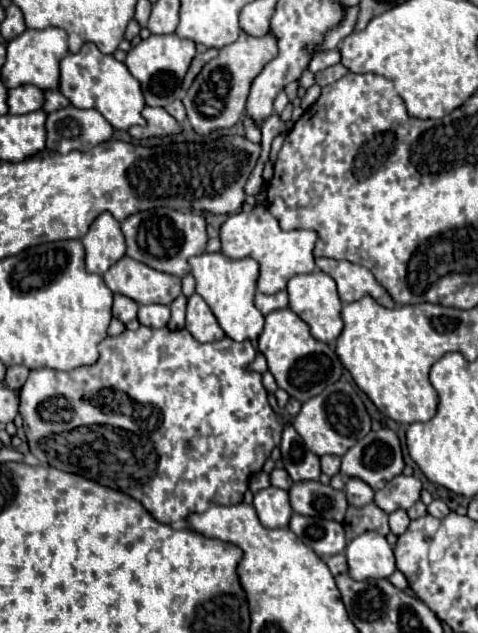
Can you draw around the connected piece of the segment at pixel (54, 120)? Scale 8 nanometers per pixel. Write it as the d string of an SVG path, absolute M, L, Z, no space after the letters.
M67 106L47 114L47 148L67 154L71 150L87 152L93 146L107 142L113 126L97 110L79 110Z

